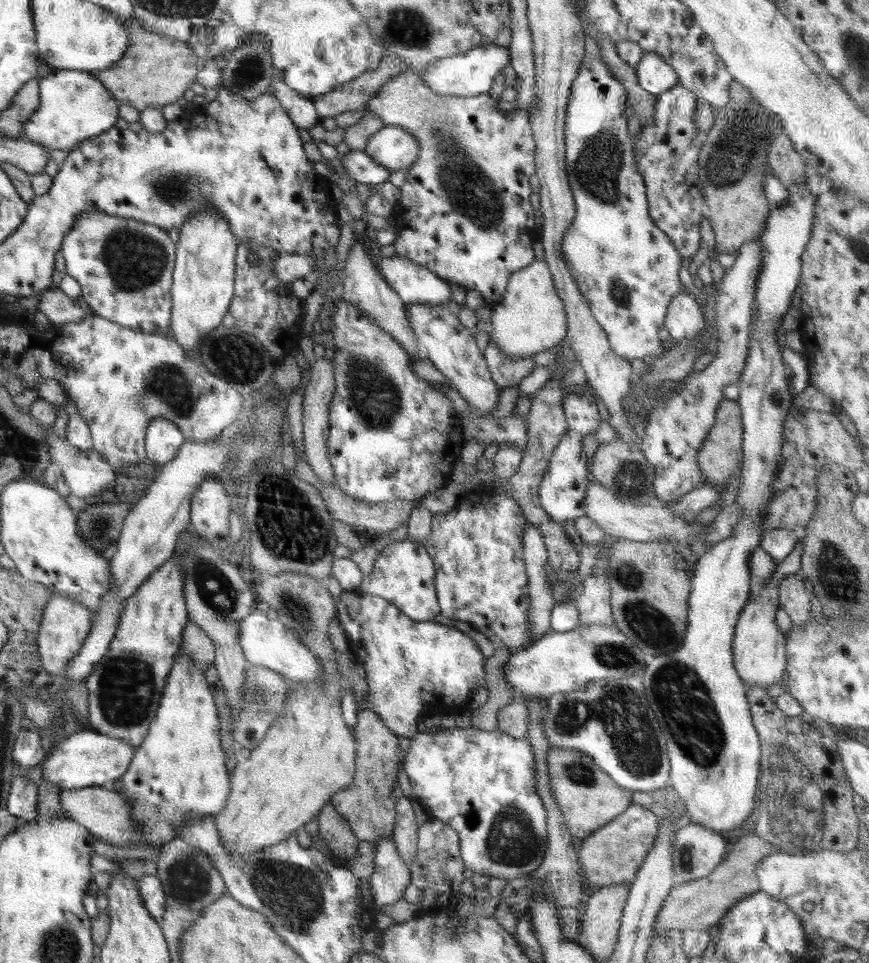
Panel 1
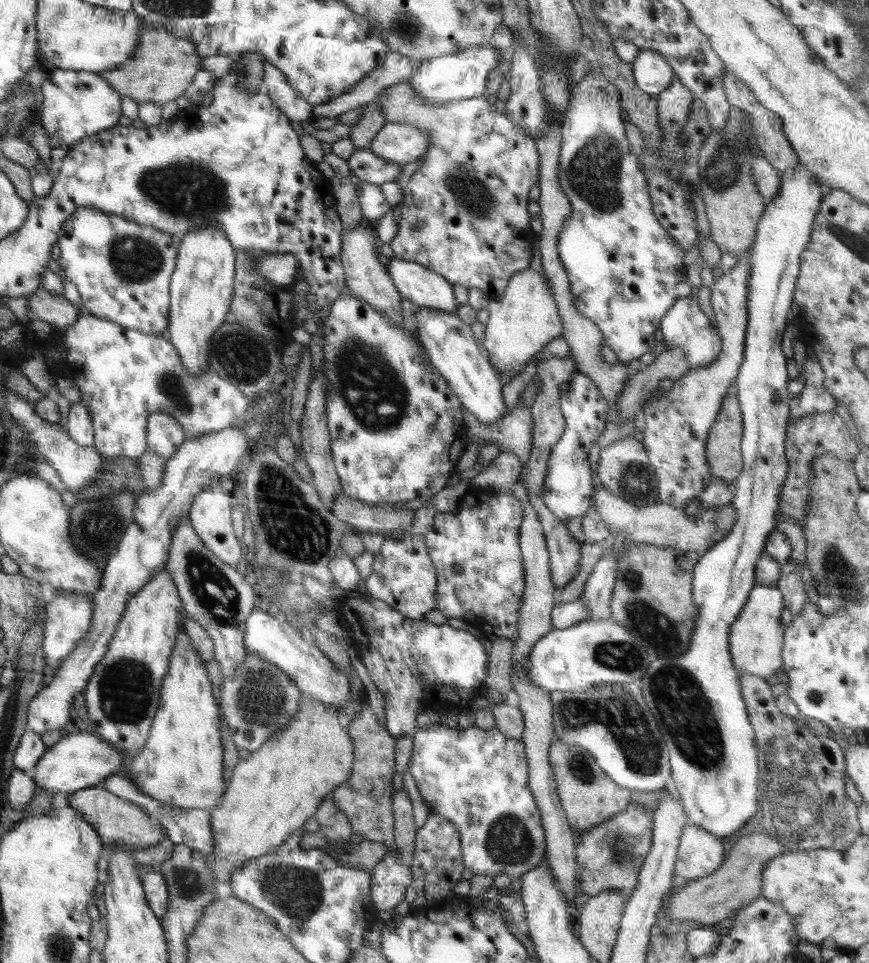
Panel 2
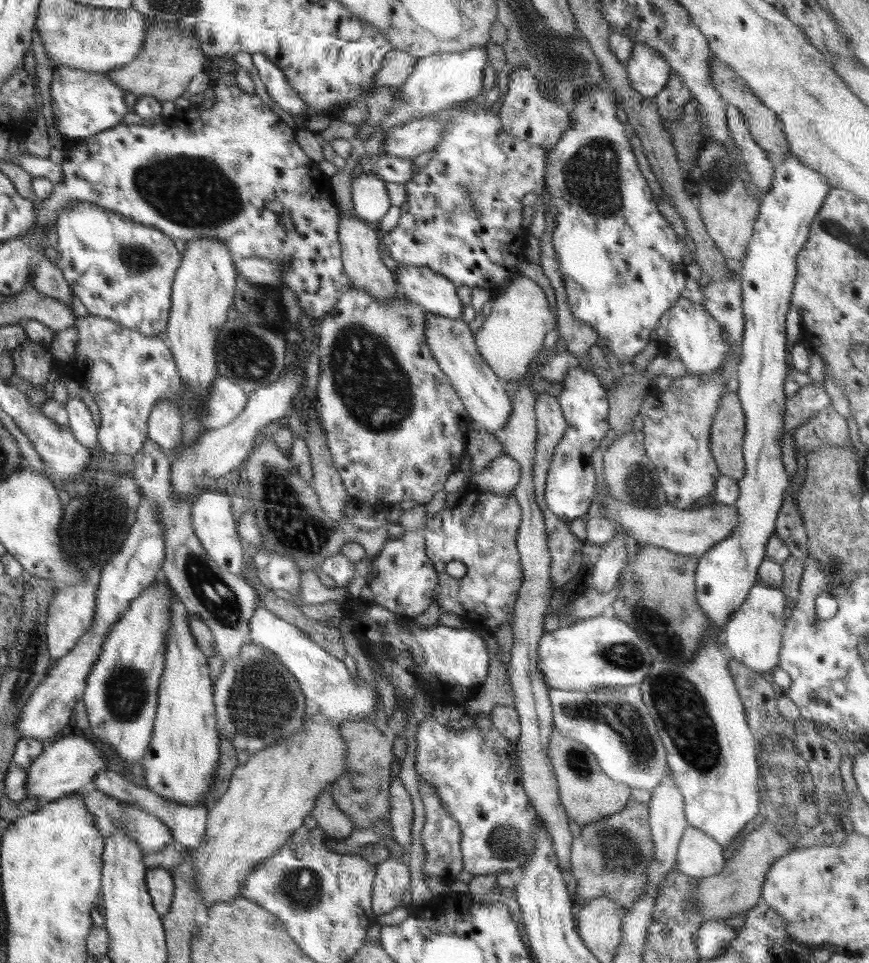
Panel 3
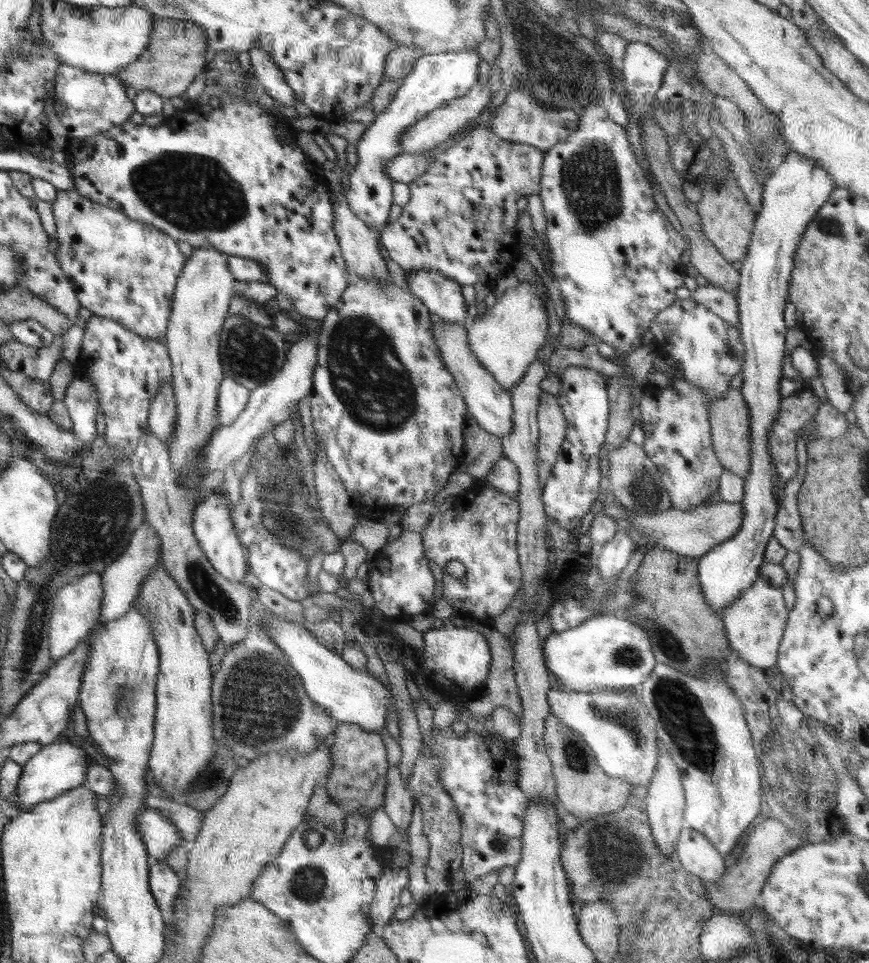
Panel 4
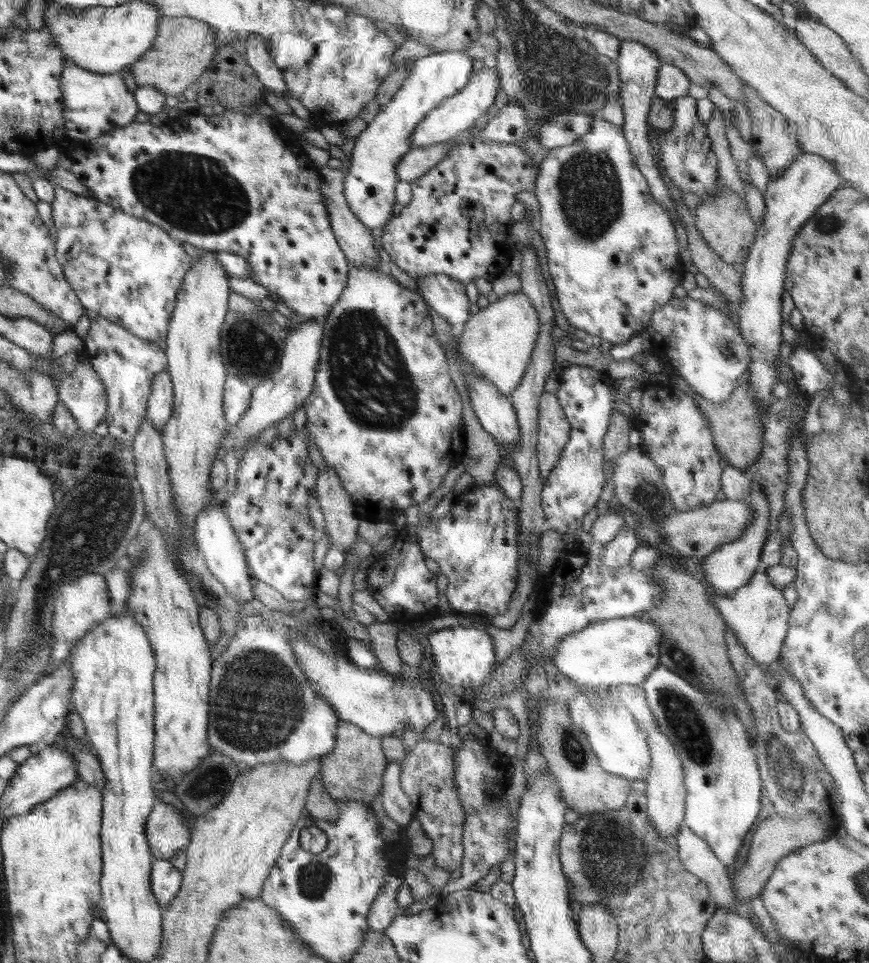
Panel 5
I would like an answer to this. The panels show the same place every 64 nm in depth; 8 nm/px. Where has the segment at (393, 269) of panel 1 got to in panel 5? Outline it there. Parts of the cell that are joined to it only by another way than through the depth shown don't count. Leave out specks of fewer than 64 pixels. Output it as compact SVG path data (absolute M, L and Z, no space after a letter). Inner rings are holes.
M428 274L416 280L417 294L434 312L450 325L469 320L471 303L466 297L465 284L442 274Z

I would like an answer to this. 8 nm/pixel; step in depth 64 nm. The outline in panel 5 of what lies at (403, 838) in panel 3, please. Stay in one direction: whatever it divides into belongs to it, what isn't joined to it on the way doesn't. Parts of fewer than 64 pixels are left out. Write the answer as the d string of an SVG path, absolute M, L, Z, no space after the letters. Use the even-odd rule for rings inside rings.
M387 763L387 767L382 774L382 789L380 790L380 800L382 801L385 813L396 824L403 829L413 818L413 804L408 795L400 786L401 766L399 763Z

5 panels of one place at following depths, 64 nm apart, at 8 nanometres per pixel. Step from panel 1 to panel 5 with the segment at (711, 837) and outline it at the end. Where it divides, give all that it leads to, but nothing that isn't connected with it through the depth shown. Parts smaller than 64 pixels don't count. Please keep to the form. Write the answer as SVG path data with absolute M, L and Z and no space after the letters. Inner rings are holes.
M682 825L679 827L675 842L678 846L679 861L686 870L707 884L718 908L739 913L746 911L744 906L737 904L733 896L733 888L725 864L712 854L706 841Z

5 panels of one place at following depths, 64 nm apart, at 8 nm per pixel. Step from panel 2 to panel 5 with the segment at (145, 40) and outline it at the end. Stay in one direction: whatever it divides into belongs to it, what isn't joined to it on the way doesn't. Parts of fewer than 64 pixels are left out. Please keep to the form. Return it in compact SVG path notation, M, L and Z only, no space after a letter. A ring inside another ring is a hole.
M164 16L158 21L152 48L140 60L129 65L130 74L139 86L155 86L160 92L177 96L200 78L217 53L216 33L209 24L190 17Z

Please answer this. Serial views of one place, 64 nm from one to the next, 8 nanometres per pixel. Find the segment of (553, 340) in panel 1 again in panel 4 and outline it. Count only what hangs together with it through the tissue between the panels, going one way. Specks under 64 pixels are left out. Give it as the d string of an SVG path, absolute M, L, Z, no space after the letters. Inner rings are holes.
M521 282L516 288L508 289L502 294L481 318L474 318L466 324L473 357L476 357L478 364L483 364L482 368L505 391L510 391L523 379L523 375L547 340L549 326L548 314L544 310L546 307L532 290L529 282Z

